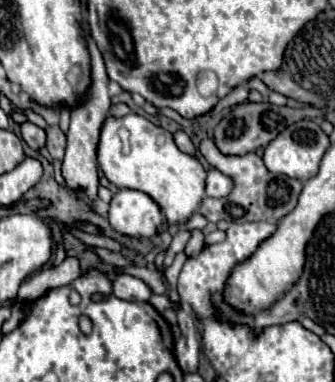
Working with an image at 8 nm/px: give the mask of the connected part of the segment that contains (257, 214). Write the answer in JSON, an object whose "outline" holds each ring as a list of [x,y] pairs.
{"outline":[[[203,139],[199,145],[199,151],[203,153],[203,157],[207,161],[211,161],[211,167],[233,167],[233,181],[235,181],[233,191],[223,199],[203,199],[203,203],[201,203],[199,213],[205,215],[209,221],[217,223],[217,221],[225,219],[229,223],[245,223],[245,221],[275,223],[297,205],[297,197],[303,189],[303,183],[299,179],[291,179],[287,175],[275,175],[275,173],[267,171],[259,153],[223,155],[215,147],[213,139]]]}

